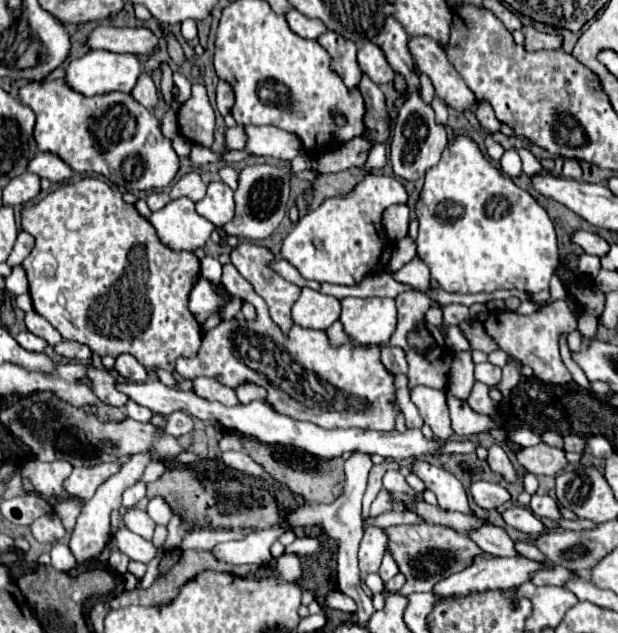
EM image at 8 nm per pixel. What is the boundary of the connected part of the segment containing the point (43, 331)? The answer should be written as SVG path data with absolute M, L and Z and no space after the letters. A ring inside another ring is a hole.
M28 311L28 313L26 313L26 327L28 327L28 331L32 331L34 335L46 339L48 345L52 345L52 347L62 341L60 333L58 333L44 317L40 317L36 311Z

